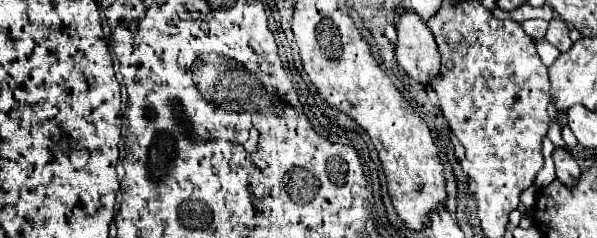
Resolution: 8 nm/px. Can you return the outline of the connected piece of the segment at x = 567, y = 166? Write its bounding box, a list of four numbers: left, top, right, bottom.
[552,149,580,187]

